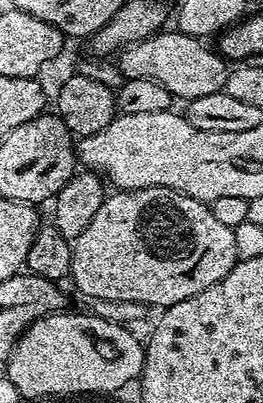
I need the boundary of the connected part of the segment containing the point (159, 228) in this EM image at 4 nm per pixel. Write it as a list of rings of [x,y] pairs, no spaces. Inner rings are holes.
[[[147,187],[133,191],[117,190],[112,194],[105,198],[104,204],[98,209],[98,213],[94,213],[94,217],[90,217],[90,225],[86,225],[86,230],[72,243],[70,279],[71,282],[76,282],[76,287],[82,294],[89,295],[92,299],[105,299],[108,303],[145,303],[148,307],[163,309],[178,305],[178,301],[186,301],[186,297],[194,297],[194,293],[202,293],[202,289],[210,289],[210,285],[214,285],[214,281],[222,281],[222,277],[226,277],[226,273],[230,273],[230,269],[234,269],[234,265],[238,262],[234,233],[231,227],[220,224],[214,217],[209,204],[198,201],[189,195],[178,193],[169,187]]]

